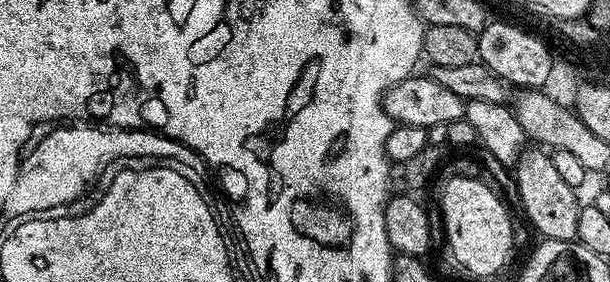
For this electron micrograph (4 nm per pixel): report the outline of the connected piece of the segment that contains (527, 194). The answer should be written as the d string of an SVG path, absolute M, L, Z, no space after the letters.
M526 148L517 159L517 194L525 209L525 218L541 233L542 239L551 242L572 242L577 237L579 212L582 203L577 202L578 191L569 187L559 176L550 155L541 148Z

